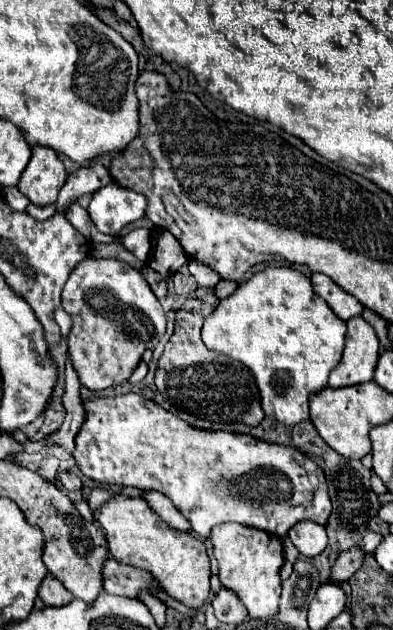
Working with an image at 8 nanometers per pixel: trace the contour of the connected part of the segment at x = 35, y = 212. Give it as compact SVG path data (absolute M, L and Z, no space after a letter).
M29 204L27 214L31 218L35 218L35 220L47 220L47 218L51 218L55 214L55 206L53 204L51 206L33 206L33 204Z

